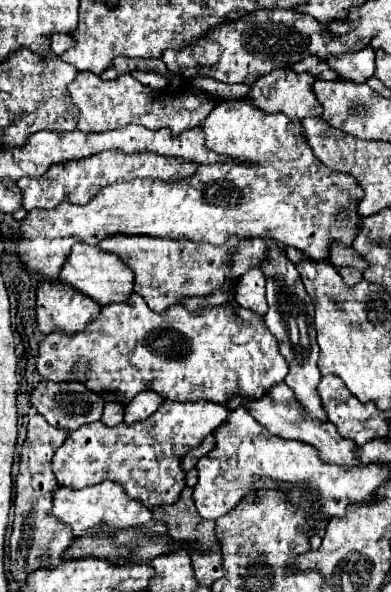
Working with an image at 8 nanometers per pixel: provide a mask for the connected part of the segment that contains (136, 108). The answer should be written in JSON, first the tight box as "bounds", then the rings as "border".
{"bounds":[69,73,215,135],"border":[[[79,73],[69,85],[69,93],[79,109],[76,128],[87,134],[114,130],[129,123],[139,123],[147,129],[167,127],[173,135],[179,135],[185,129],[201,127],[201,121],[209,115],[209,111],[215,109],[215,101],[207,95],[197,95],[191,91],[169,95],[167,91],[145,87],[131,75],[121,75],[113,81],[103,81],[93,73]]]}

